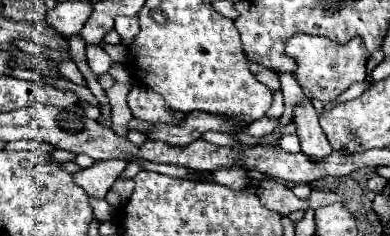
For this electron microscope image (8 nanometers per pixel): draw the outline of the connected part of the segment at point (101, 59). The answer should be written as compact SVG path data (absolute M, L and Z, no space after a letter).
M87 46L87 60L89 60L91 72L93 72L97 78L99 78L101 74L105 74L105 72L111 68L111 64L113 64L111 56L109 56L103 48L99 48L99 46Z

